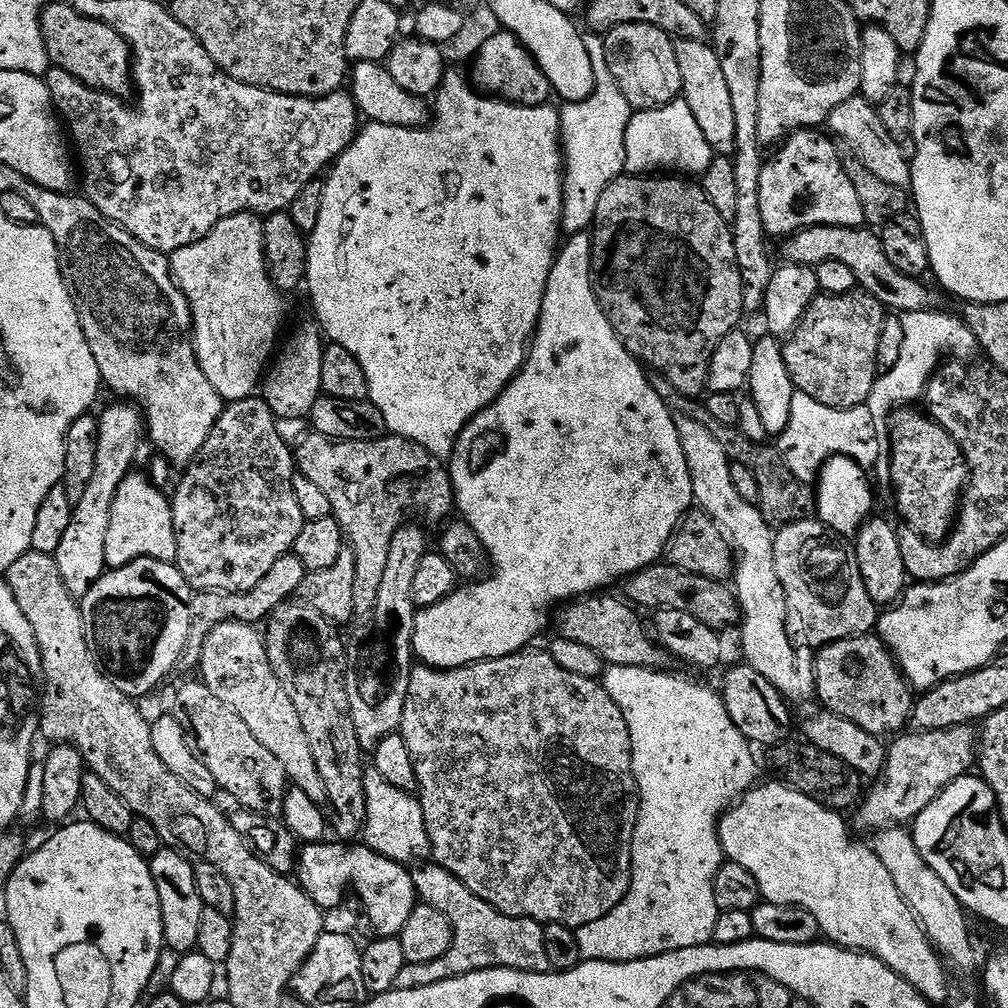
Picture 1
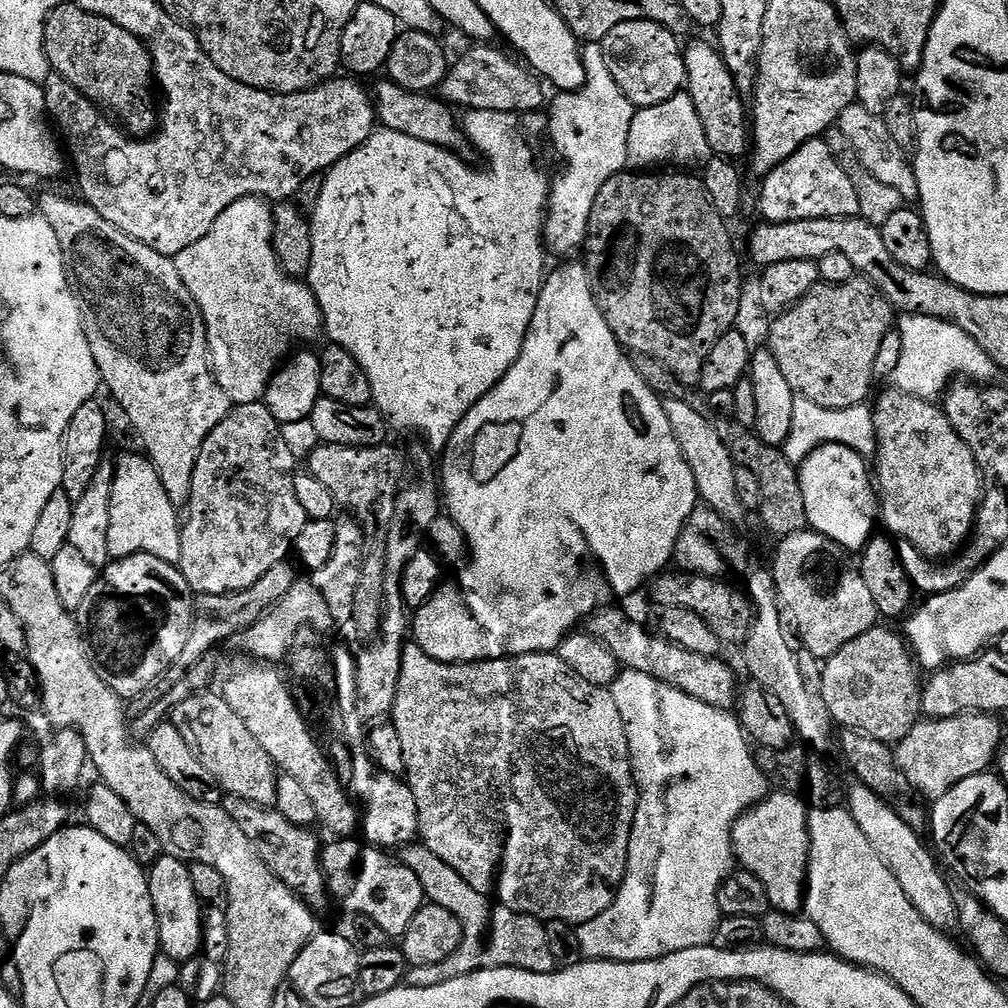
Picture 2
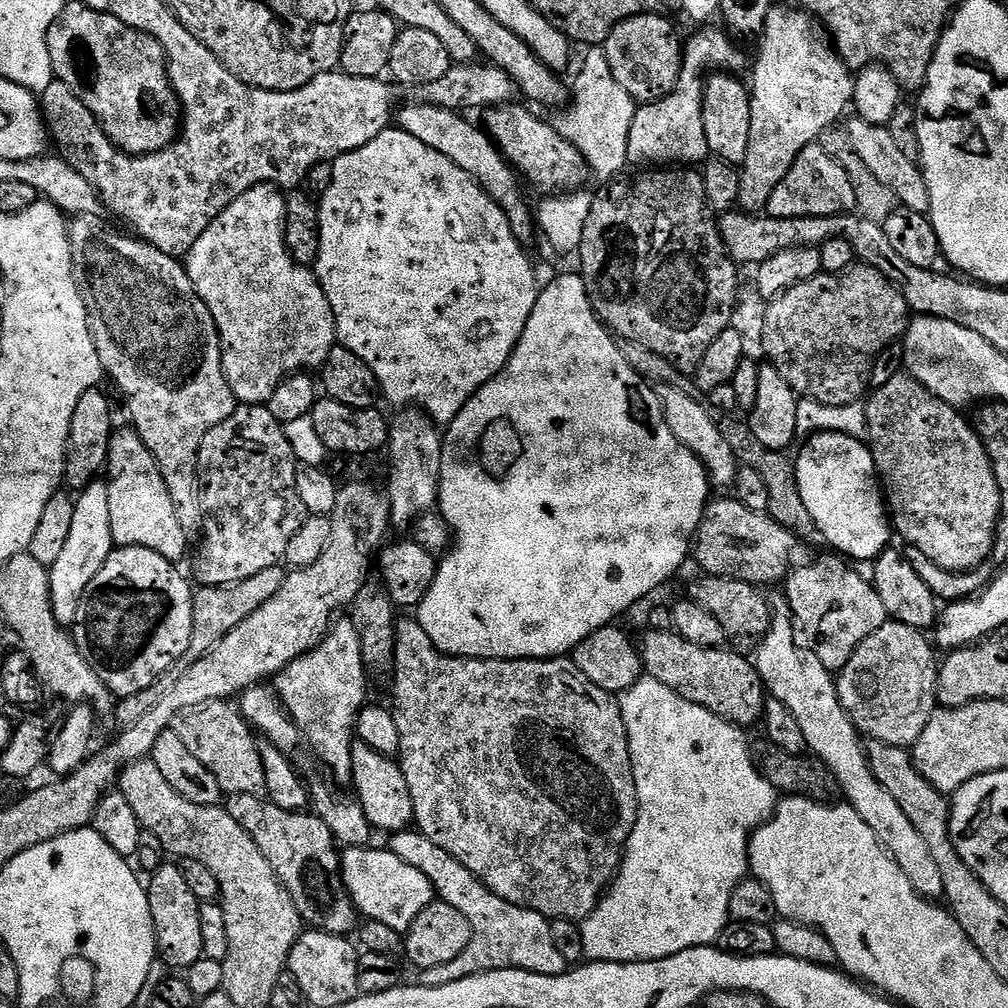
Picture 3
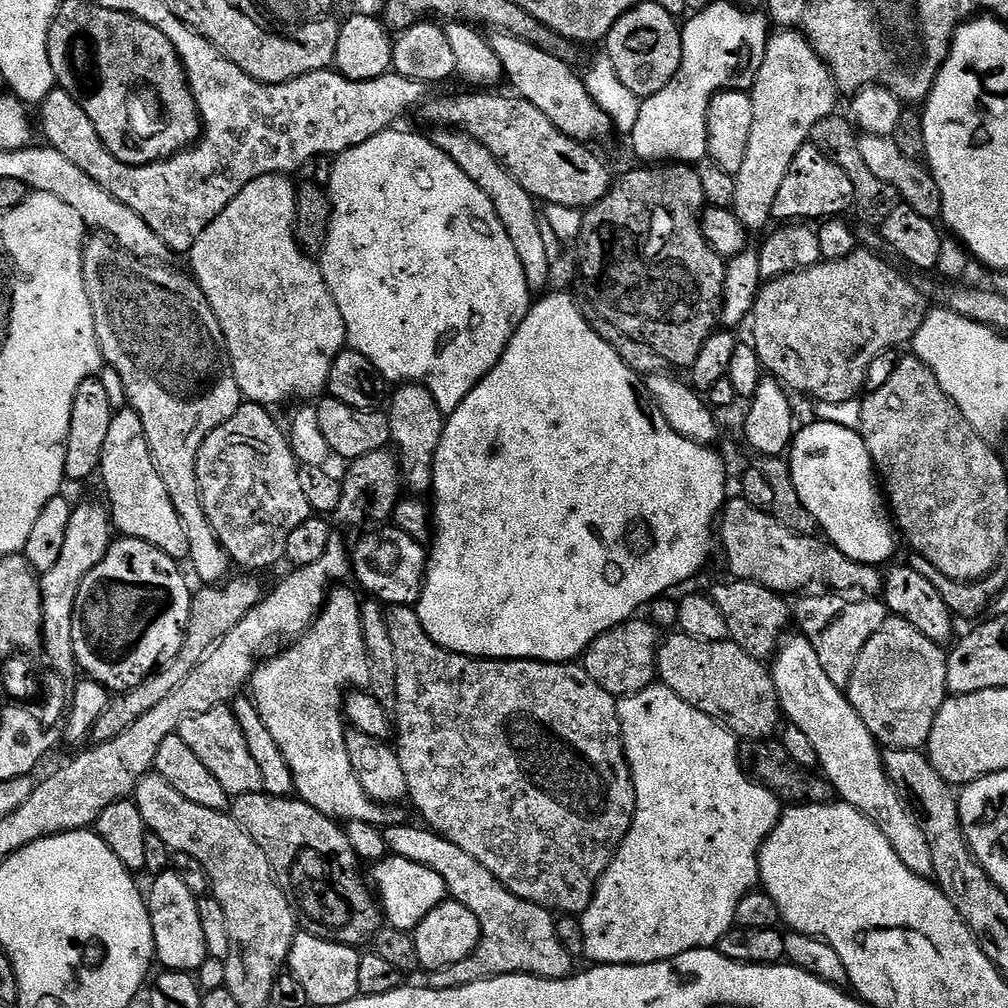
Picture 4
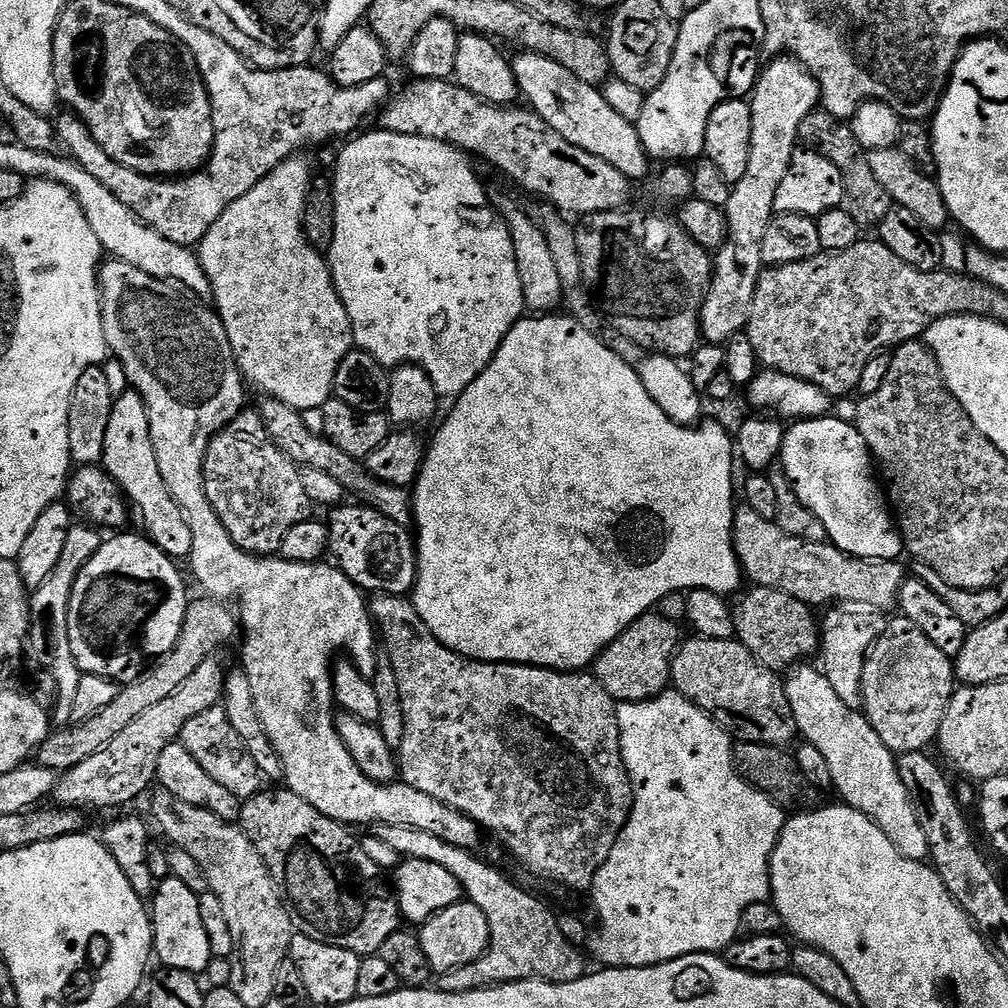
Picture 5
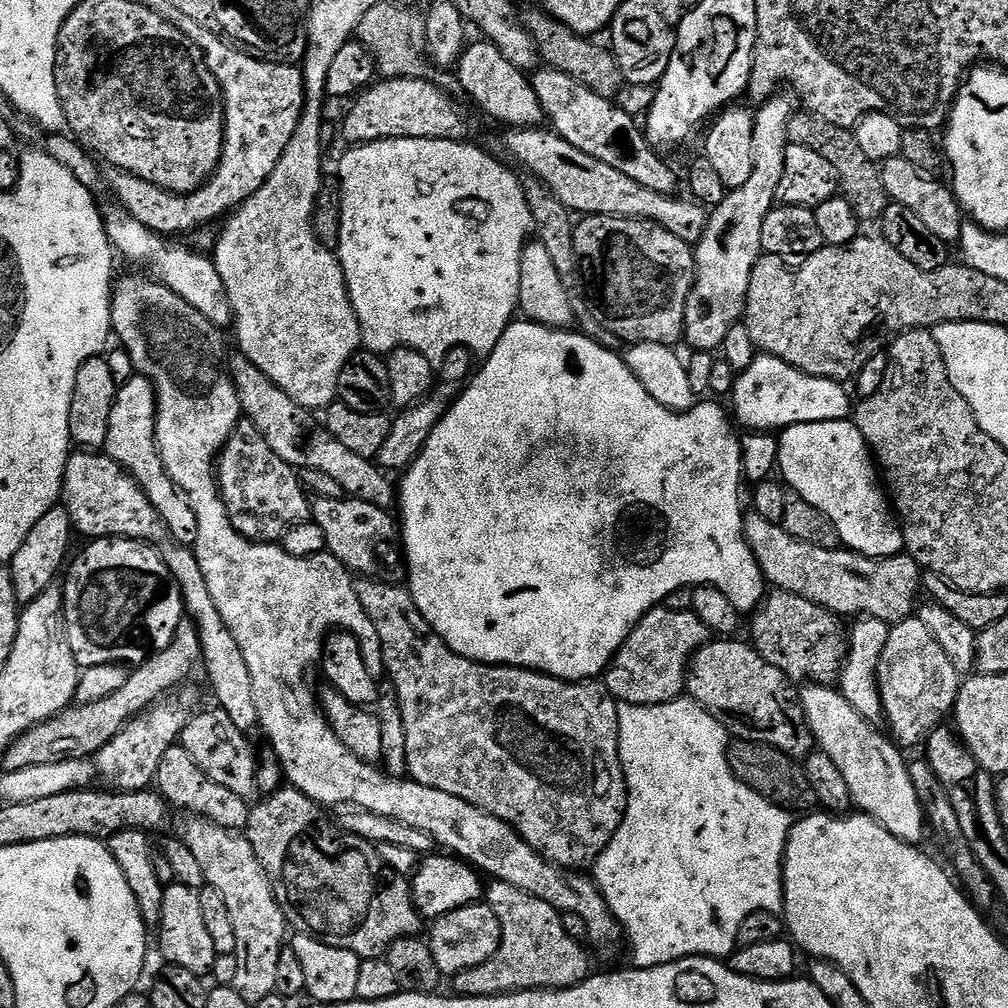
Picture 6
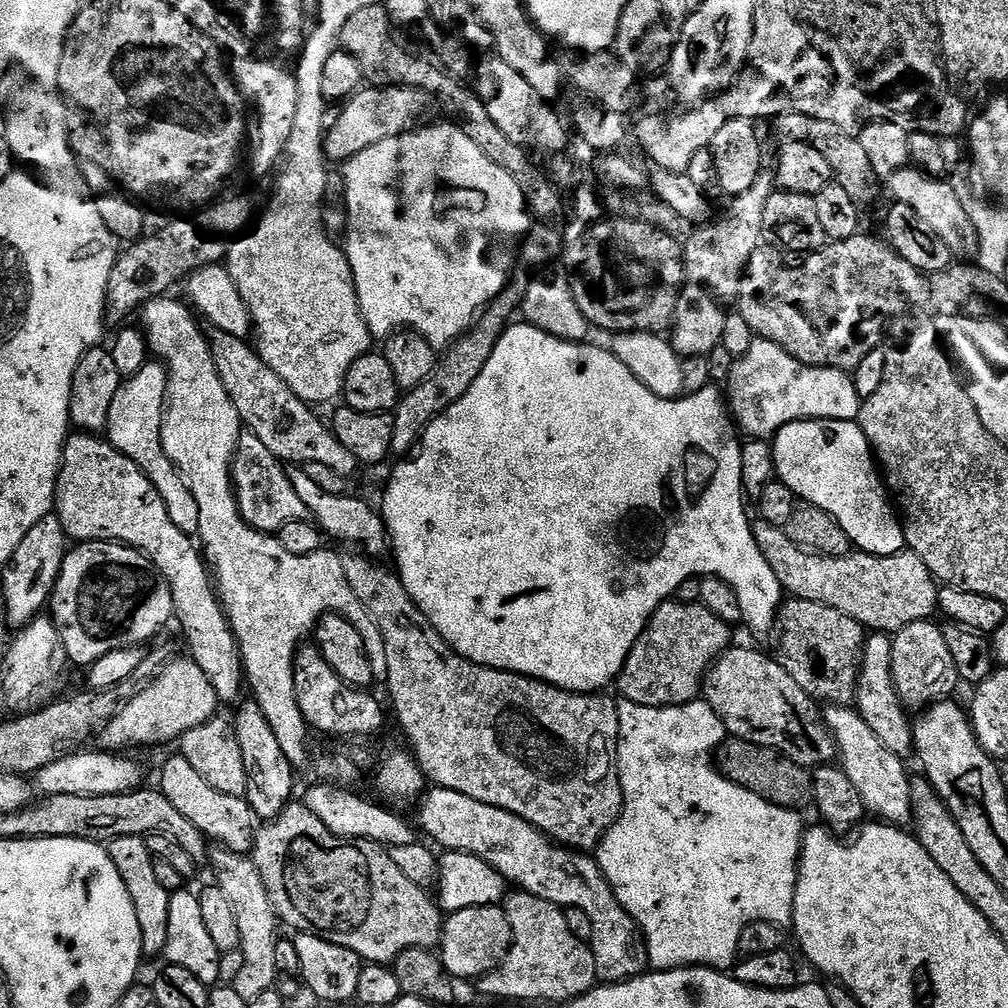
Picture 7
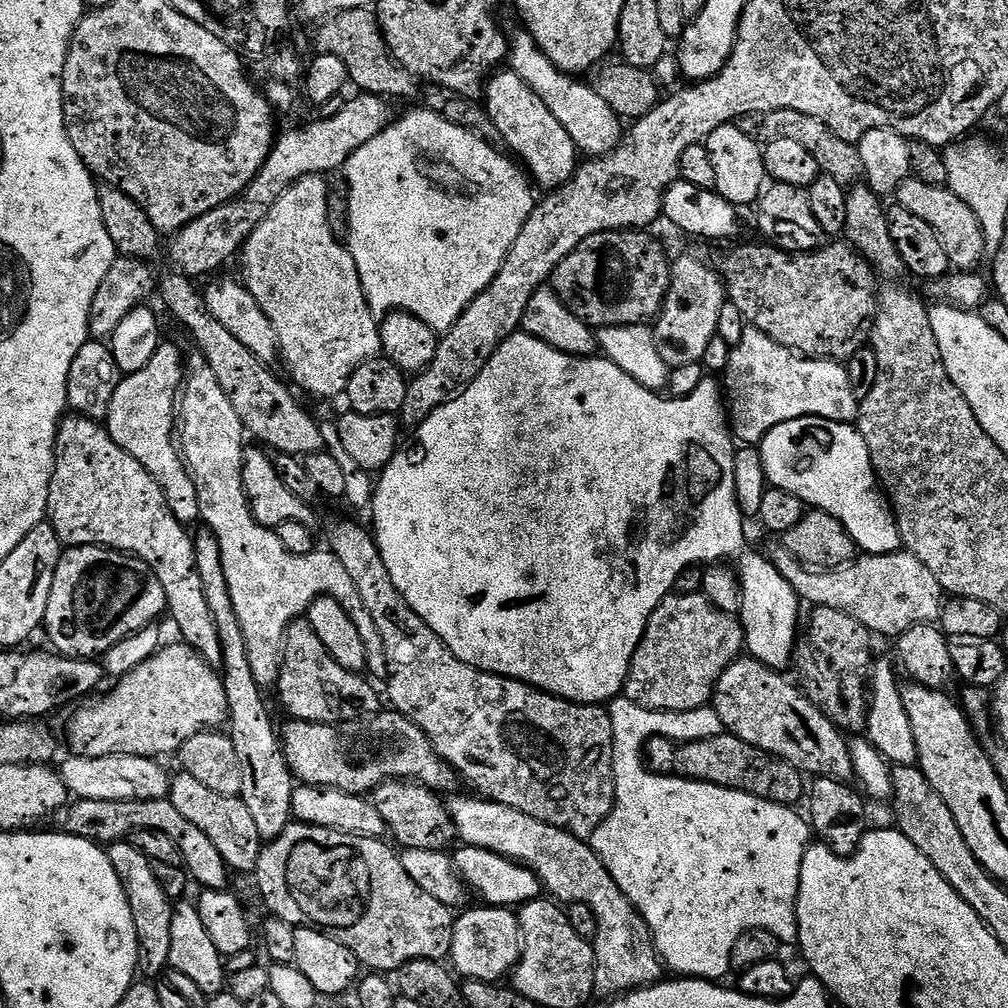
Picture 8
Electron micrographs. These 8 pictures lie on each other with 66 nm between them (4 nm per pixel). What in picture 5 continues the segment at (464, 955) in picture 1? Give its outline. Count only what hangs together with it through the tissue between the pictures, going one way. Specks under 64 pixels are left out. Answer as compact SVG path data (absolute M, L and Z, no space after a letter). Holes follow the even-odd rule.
M374 824L370 832L398 850L402 858L446 866L446 870L458 878L463 895L476 904L490 922L491 940L482 958L443 973L439 977L440 984L438 980L439 991L466 994L479 988L490 988L494 984L509 984L519 980L545 980L551 984L565 984L586 975L584 960L580 957L583 956L581 949L566 942L562 930L558 930L557 913L551 912L538 897L531 896L514 881L507 880L498 869L479 860L475 851L442 842L442 838L426 834L426 830L414 830L406 826Z

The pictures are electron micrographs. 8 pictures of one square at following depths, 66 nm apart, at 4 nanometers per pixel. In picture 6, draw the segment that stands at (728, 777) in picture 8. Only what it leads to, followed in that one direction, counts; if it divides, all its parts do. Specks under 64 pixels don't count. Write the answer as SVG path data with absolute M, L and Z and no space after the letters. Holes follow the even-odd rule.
M733 739L728 745L728 765L743 784L750 786L750 790L770 803L785 808L790 814L808 814L817 807L814 786L810 786L810 778L804 772L803 763L774 746Z

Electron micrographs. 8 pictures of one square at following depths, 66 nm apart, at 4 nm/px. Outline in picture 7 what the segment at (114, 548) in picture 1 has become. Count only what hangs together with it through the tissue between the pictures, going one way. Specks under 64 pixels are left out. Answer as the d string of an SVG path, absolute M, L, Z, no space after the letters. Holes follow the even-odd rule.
M160 362L144 364L142 370L127 377L121 383L118 394L114 394L114 402L110 406L106 439L119 452L126 454L126 458L130 458L130 462L134 462L134 466L138 466L138 470L142 470L142 474L150 478L150 482L154 482L154 490L158 490L158 494L162 494L162 502L166 502L170 522L174 522L174 526L178 526L182 534L195 537L200 530L198 502L194 502L194 494L186 486L182 474L176 469L176 463L166 454L160 437L167 403L167 367Z

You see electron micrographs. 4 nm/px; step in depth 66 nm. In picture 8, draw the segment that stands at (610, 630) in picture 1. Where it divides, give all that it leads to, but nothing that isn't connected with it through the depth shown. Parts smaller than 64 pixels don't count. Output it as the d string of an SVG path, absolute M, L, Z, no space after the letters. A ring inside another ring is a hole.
M735 660L722 678L718 678L711 707L715 708L718 718L722 718L725 729L742 738L742 742L750 742L750 746L758 746L790 762L809 777L851 781L856 770L849 737L784 675L783 671L768 668L761 660Z

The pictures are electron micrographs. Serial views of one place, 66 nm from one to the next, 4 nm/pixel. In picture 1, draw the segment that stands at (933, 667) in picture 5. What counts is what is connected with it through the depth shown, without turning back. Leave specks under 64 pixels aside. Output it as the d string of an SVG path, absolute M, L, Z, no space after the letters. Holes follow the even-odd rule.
M879 635L846 638L819 649L815 656L816 696L828 711L881 738L903 733L909 727L914 692Z

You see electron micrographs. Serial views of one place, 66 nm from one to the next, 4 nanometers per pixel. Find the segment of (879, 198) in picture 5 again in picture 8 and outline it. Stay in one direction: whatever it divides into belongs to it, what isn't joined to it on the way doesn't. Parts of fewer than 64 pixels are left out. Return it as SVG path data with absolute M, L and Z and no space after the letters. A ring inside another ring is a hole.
M798 110L765 112L759 119L756 116L743 117L738 126L746 134L759 137L764 142L771 140L773 136L781 136L791 138L794 142L806 146L806 150L810 150L810 154L814 154L814 162L818 162L821 173L834 178L842 185L855 185L864 175L859 147L846 142L846 138L838 138L838 134L834 134L834 130L830 126L826 126L826 122L822 122L818 118L810 118L810 114L798 114Z

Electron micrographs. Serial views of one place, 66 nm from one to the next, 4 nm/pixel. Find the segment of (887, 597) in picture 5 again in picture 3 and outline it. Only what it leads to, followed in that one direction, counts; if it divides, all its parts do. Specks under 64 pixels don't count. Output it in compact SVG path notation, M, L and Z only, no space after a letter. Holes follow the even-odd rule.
M712 498L694 537L694 560L700 563L699 571L710 576L734 578L757 586L779 585L793 567L792 547L796 543L793 532L784 529L768 512L750 510L750 506L742 506L735 498Z

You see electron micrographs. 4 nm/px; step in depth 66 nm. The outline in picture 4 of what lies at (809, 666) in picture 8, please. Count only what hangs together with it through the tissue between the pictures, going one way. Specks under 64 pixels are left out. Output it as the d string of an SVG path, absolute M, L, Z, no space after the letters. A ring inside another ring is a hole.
M735 578L729 581L729 584L720 584L710 592L712 601L718 610L722 610L722 618L726 618L729 637L755 660L767 661L785 639L788 620L790 624L790 604L784 601L787 599L783 595L772 592L766 586Z

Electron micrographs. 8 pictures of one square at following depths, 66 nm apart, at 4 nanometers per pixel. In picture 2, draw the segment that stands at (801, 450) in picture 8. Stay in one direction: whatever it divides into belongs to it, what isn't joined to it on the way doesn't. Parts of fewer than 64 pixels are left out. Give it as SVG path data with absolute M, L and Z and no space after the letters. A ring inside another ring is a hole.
M822 444L798 469L808 528L821 532L826 540L842 546L849 554L863 553L877 531L880 516L878 488L869 461L850 446Z

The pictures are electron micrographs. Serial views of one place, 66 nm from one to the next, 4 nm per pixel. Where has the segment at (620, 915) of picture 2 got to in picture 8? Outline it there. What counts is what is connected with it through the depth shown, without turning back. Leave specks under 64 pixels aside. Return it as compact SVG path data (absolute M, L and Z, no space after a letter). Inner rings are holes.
M621 694L607 705L607 709L614 730L614 790L616 791L616 801L606 818L606 822L602 822L602 826L598 826L598 830L594 830L590 843L592 849L598 854L598 858L602 858L606 870L610 870L610 878L614 878L614 882L618 882L622 894L626 894L626 898L630 898L632 905L639 910L644 921L650 926L656 946L656 955L671 971L672 968L676 971L673 973L679 974L681 977L720 982L725 979L723 976L730 972L734 942L739 936L746 934L746 930L761 928L762 930L770 930L770 934L777 936L781 942L799 941L796 899L798 898L798 886L802 874L802 858L814 840L811 823L805 817L803 820L796 813L795 807L786 804L775 804L733 788L723 788L717 784L707 784L701 780L683 780L680 776L659 776L657 772L652 771L646 763L646 749L652 737L665 736L671 740L683 742L719 736L721 732L725 731L725 726L722 718L718 718L715 708L705 706L689 712L655 712L630 702Z

